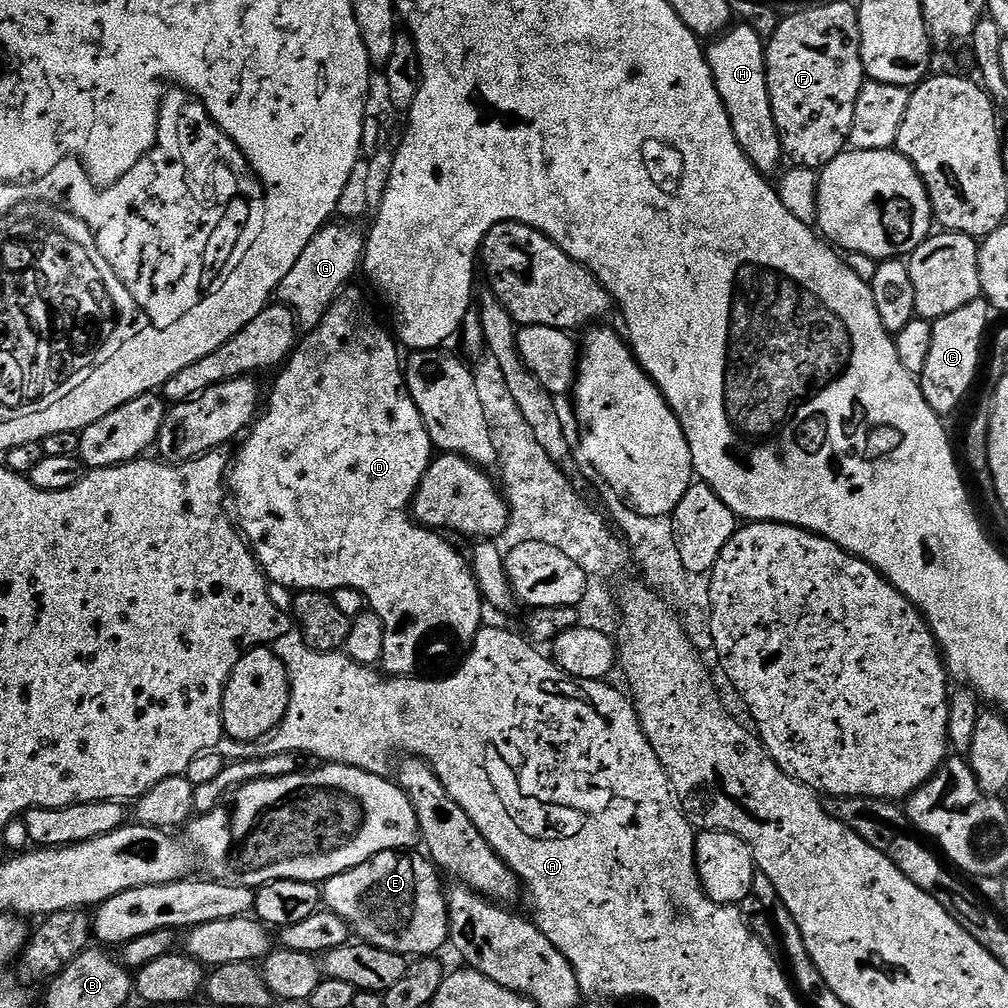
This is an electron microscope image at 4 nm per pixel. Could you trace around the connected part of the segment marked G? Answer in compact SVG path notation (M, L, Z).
M332 222L321 228L310 242L310 246L302 250L302 258L294 262L294 270L290 270L290 274L286 274L286 278L282 278L276 288L275 299L296 315L297 325L304 330L311 330L320 325L336 297L353 283L352 275L361 271L364 262L365 233L360 233L355 228L355 223L336 223Z

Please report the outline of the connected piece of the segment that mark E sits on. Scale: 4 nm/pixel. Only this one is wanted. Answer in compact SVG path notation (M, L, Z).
M399 851L383 852L378 854L374 858L370 858L366 862L362 862L358 866L354 866L350 870L346 870L342 874L337 876L331 876L329 880L323 881L322 884L322 900L325 905L331 911L337 912L340 917L348 923L348 927L352 929L353 933L363 943L373 944L375 948L381 948L382 950L390 950L391 952L397 952L403 956L409 958L419 958L421 956L431 956L439 953L439 948L443 944L447 945L450 940L450 925L448 922L448 898L446 895L446 888L440 885L440 879L442 879L441 873L438 871L435 864L427 855L421 854L421 856L412 856L416 854L401 854Z

